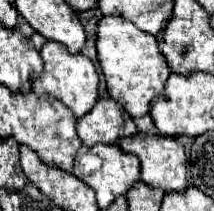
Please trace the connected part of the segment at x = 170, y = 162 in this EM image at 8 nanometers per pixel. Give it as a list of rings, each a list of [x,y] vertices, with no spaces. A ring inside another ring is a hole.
[[[138,133],[136,137],[130,139],[120,139],[120,149],[124,153],[136,155],[140,159],[140,169],[142,169],[142,181],[148,187],[154,189],[162,189],[166,193],[180,193],[188,187],[188,179],[186,179],[186,153],[184,147],[174,139],[174,137],[154,137],[154,135],[142,135]]]

